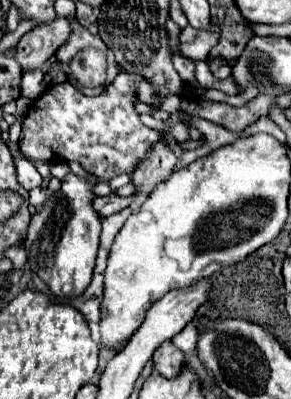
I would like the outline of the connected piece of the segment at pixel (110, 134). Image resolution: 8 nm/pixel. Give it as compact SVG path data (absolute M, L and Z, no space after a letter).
M119 70L117 78L105 86L105 90L99 96L85 96L81 90L77 90L69 80L61 84L49 86L29 108L23 124L21 124L21 138L19 138L19 148L21 152L35 160L35 162L51 162L51 160L63 160L63 162L79 162L87 172L99 176L101 180L111 180L119 174L133 174L137 162L149 154L149 150L157 144L163 142L165 136L161 130L147 128L139 112L135 110L137 104L137 84L141 84L145 78L139 74Z

